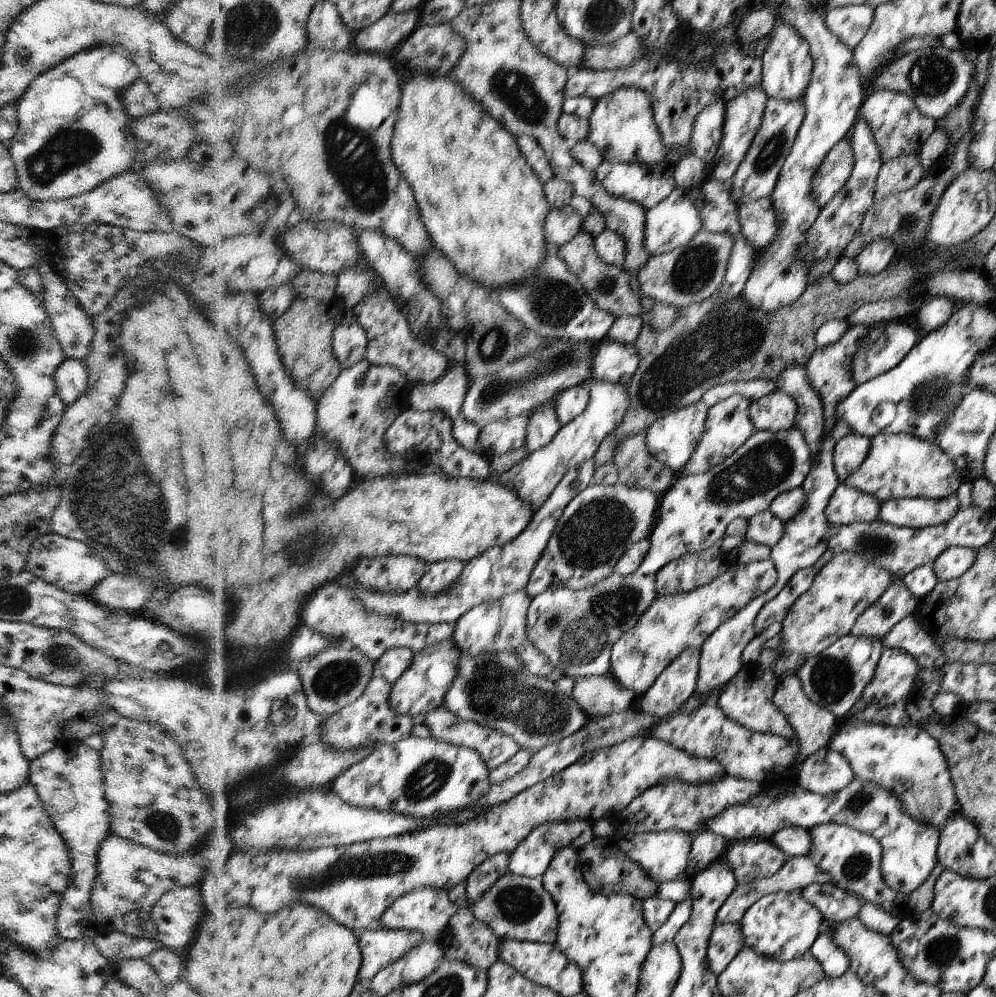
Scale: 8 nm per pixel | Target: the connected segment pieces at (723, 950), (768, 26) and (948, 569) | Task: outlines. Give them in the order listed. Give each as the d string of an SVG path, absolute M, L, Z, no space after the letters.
M717 924L710 934L708 946L709 968L714 974L724 972L728 965L744 948L744 937L740 924Z
M758 8L738 26L736 34L742 44L751 43L770 36L772 28L779 23L779 18L773 8Z
M958 546L946 549L932 564L937 573L937 579L948 581L960 578L974 565L976 554L977 550L970 547Z

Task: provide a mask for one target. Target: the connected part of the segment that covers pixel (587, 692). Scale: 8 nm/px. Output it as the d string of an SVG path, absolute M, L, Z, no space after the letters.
M611 673L576 679L571 694L590 719L634 707L638 699L634 690L624 688Z

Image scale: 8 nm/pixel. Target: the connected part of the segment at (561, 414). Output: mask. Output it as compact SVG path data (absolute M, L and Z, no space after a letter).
M594 381L578 384L563 390L554 400L554 412L560 421L560 426L572 422L574 418L585 412L589 405L590 388Z

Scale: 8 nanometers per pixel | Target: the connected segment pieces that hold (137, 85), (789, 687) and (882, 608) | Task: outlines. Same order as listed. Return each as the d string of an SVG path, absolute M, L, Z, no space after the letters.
M138 78L130 88L122 92L122 106L131 118L142 118L158 111L161 103L150 90L148 80Z
M790 675L784 682L777 686L776 696L773 697L777 706L785 713L786 718L789 720L792 730L796 730L798 736L798 764L794 766L794 775L797 775L804 764L804 760L813 752L816 752L820 747L827 746L831 738L837 733L840 727L840 721L837 716L834 716L826 708L812 702L804 694L801 680L796 675Z
M892 577L882 596L856 620L851 633L881 640L902 618L914 613L918 598L900 577Z

